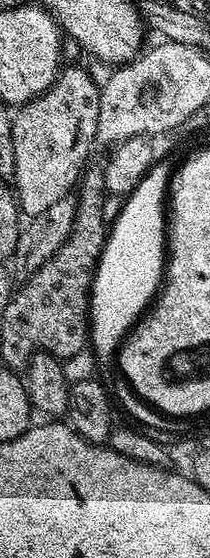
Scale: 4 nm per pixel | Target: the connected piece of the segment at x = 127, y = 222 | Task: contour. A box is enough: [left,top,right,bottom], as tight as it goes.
[89,160,173,366]

